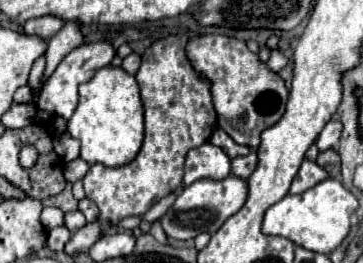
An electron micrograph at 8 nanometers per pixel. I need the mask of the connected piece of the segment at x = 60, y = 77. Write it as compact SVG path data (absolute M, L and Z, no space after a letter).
M97 41L97 43L83 43L79 47L75 47L61 63L59 67L55 69L55 73L45 81L43 89L41 89L41 95L35 103L35 107L39 111L47 111L51 117L63 117L63 119L69 119L77 107L77 99L79 99L79 93L77 93L77 87L85 81L89 81L93 77L93 73L101 67L107 67L111 63L111 59L115 57L115 49L111 43L107 41Z

